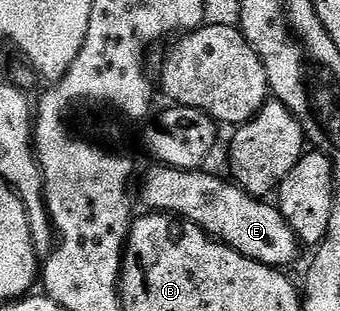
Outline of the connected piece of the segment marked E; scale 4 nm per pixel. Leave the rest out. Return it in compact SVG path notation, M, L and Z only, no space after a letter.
M152 168L156 169L150 170L140 185L140 197L148 204L149 210L175 215L184 221L192 221L199 229L203 229L209 237L223 241L231 249L236 249L242 255L246 255L263 265L288 267L284 265L290 264L299 255L300 249L302 250L296 232L289 227L275 204L267 205L269 203L267 200L251 197L231 180L225 179L223 181L222 178L215 177L212 173L204 173L205 171L200 169Z

